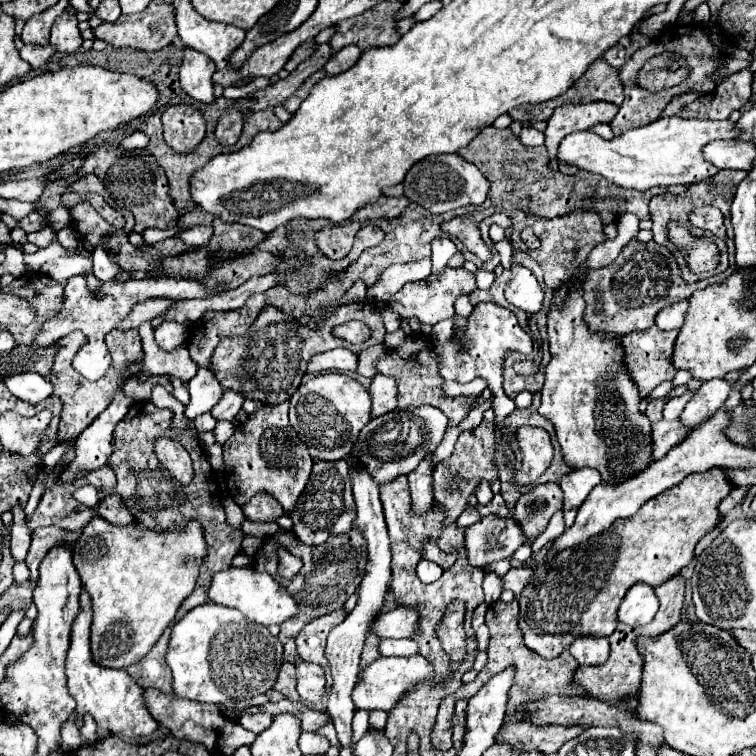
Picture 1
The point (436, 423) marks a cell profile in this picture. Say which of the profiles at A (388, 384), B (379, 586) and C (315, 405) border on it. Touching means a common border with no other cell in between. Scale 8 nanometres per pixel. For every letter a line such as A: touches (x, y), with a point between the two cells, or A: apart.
A: touches (384, 413)
B: touches (365, 470)
C: touches (358, 435)

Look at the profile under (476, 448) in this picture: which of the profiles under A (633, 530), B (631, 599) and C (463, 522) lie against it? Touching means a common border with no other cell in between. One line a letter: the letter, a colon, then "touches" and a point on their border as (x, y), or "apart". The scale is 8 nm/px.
A: apart
B: apart
C: touches (461, 513)

